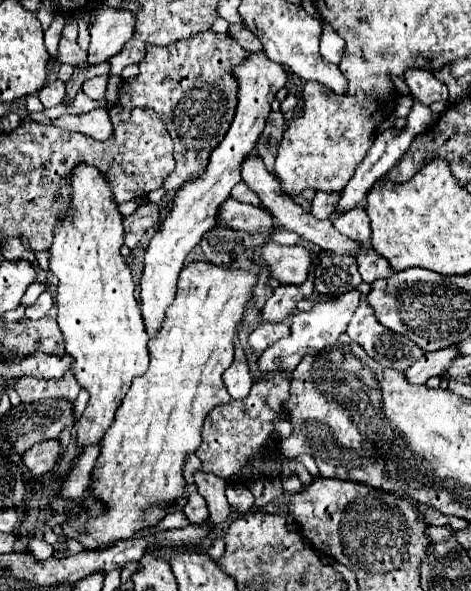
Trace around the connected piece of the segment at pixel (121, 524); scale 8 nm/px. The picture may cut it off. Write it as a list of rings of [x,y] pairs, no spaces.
[[[242,240],[236,242],[230,250],[228,264],[216,266],[208,262],[190,262],[182,268],[176,298],[166,310],[160,332],[148,342],[150,366],[144,376],[132,380],[132,386],[124,396],[122,406],[118,408],[114,426],[110,426],[106,438],[102,438],[100,442],[102,450],[92,470],[94,484],[88,488],[88,492],[102,500],[108,512],[94,520],[86,514],[82,514],[82,518],[70,518],[64,526],[64,534],[68,538],[78,538],[82,546],[90,550],[98,546],[110,546],[114,540],[130,538],[144,528],[154,528],[166,514],[166,508],[184,494],[184,458],[186,454],[196,452],[196,448],[200,446],[200,432],[206,414],[216,404],[232,400],[222,382],[222,374],[234,362],[234,336],[238,332],[236,328],[242,322],[246,304],[252,300],[252,290],[258,282],[260,270],[262,264],[252,260],[252,252],[244,248]]]

